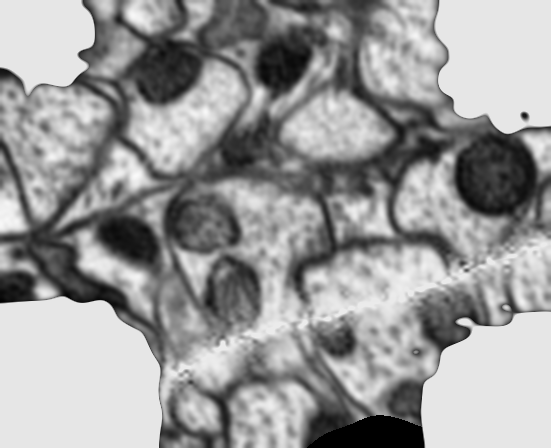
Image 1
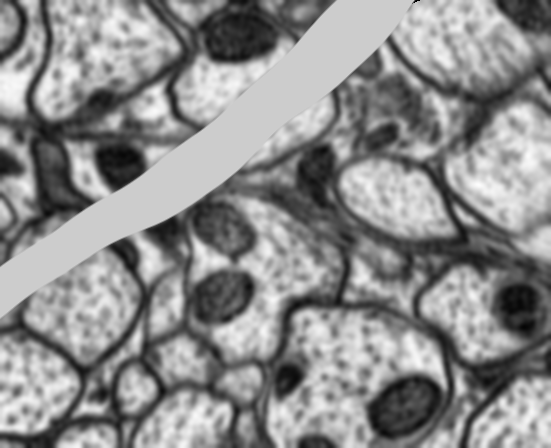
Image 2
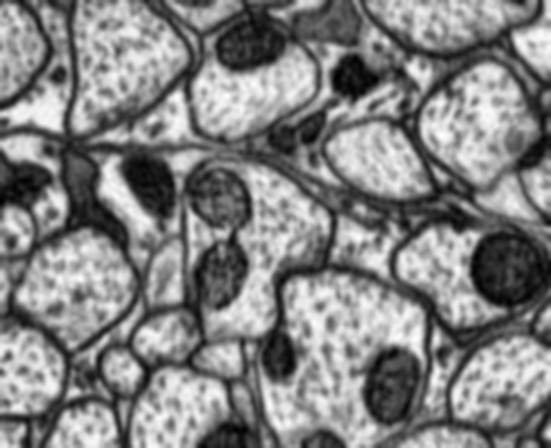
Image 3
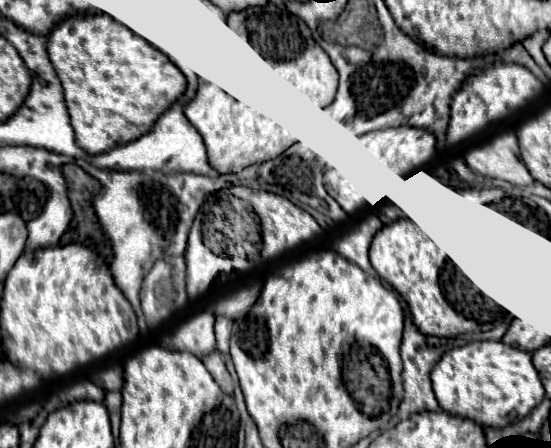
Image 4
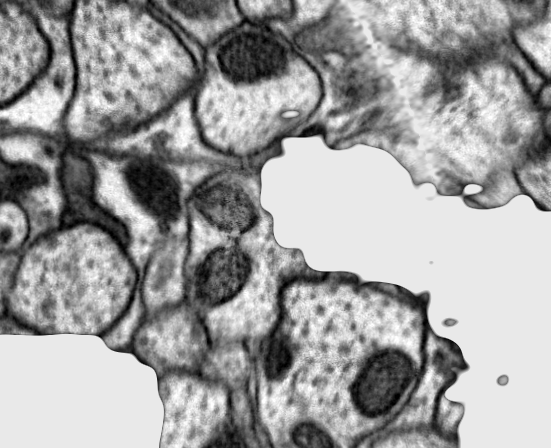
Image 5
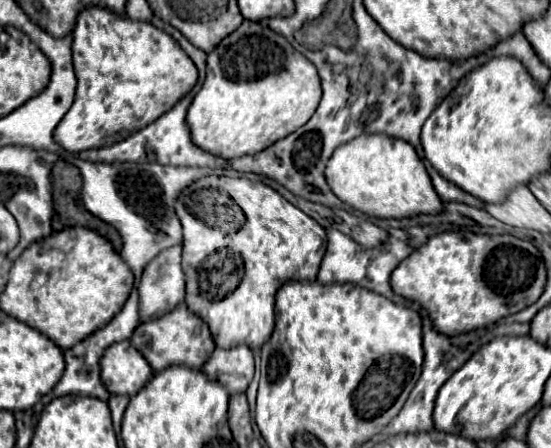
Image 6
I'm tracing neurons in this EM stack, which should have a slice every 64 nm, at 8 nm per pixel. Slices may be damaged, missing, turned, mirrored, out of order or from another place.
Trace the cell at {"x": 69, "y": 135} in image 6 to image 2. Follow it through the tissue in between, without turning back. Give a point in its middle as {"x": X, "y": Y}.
{"x": 107, "y": 39}

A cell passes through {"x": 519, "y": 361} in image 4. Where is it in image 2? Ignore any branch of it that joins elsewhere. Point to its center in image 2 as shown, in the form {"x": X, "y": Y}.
{"x": 534, "y": 420}

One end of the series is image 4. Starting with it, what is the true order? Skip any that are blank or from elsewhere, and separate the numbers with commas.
4, 1, 3, 5, 6, 2

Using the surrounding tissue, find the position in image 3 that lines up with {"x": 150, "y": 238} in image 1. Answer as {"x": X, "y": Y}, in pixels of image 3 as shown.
{"x": 171, "y": 187}

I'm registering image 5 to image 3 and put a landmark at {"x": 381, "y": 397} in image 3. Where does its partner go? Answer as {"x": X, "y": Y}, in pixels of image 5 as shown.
{"x": 367, "y": 389}

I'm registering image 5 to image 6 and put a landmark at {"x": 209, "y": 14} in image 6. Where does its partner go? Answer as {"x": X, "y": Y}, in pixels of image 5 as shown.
{"x": 208, "y": 13}

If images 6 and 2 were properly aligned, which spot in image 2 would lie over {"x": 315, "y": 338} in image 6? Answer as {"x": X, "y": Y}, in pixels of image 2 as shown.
{"x": 334, "y": 351}

